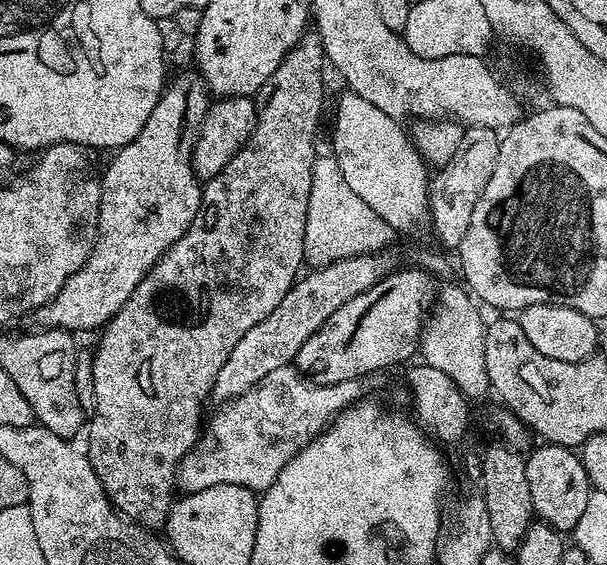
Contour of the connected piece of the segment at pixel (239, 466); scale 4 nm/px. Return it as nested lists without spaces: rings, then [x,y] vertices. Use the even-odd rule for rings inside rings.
[[[291,364],[265,374],[260,384],[236,400],[226,401],[211,425],[206,425],[194,448],[179,464],[178,491],[186,494],[232,484],[256,494],[266,492],[277,474],[307,443],[364,395],[363,386],[358,380],[315,384]]]

